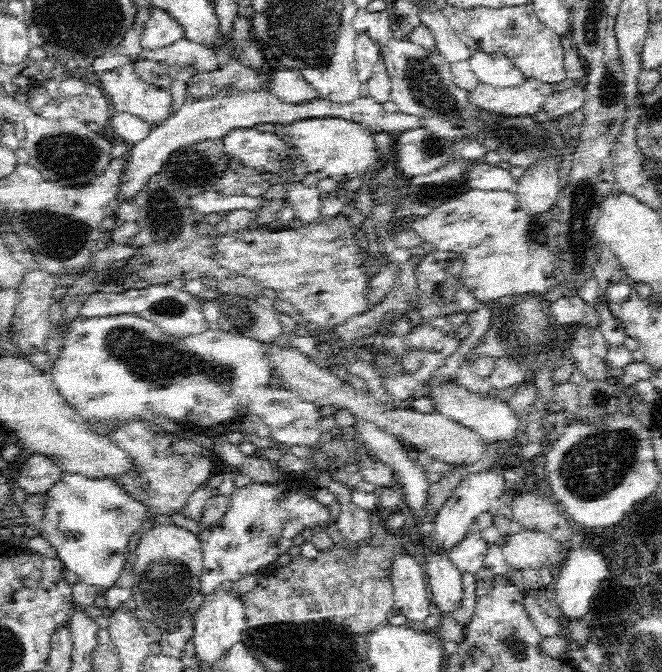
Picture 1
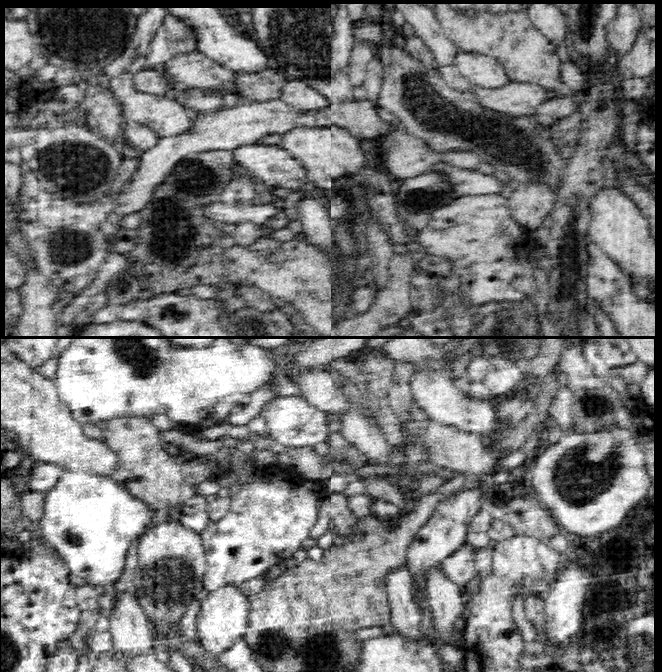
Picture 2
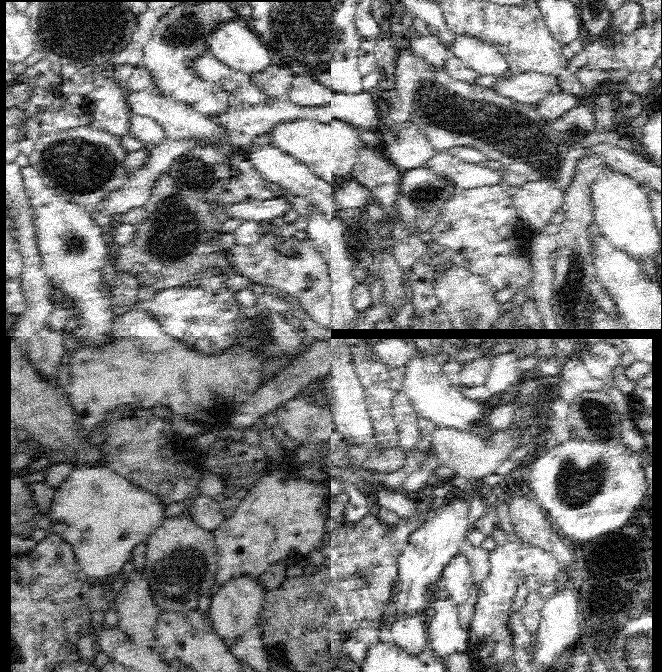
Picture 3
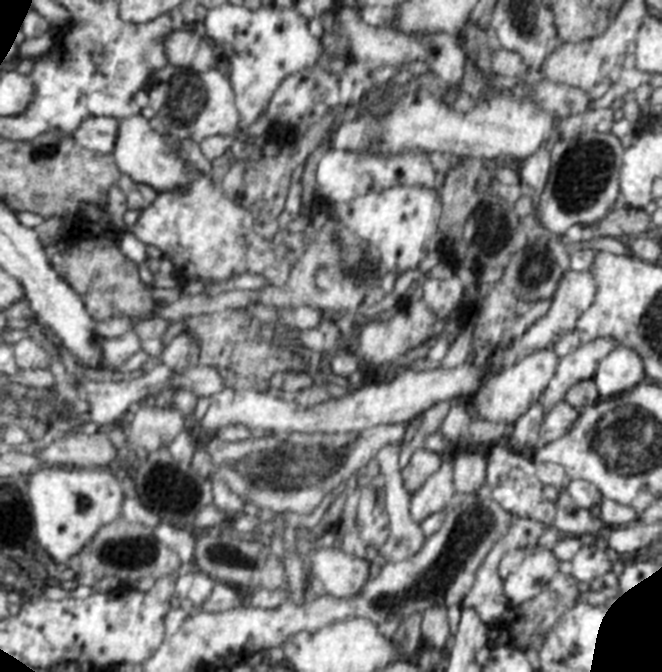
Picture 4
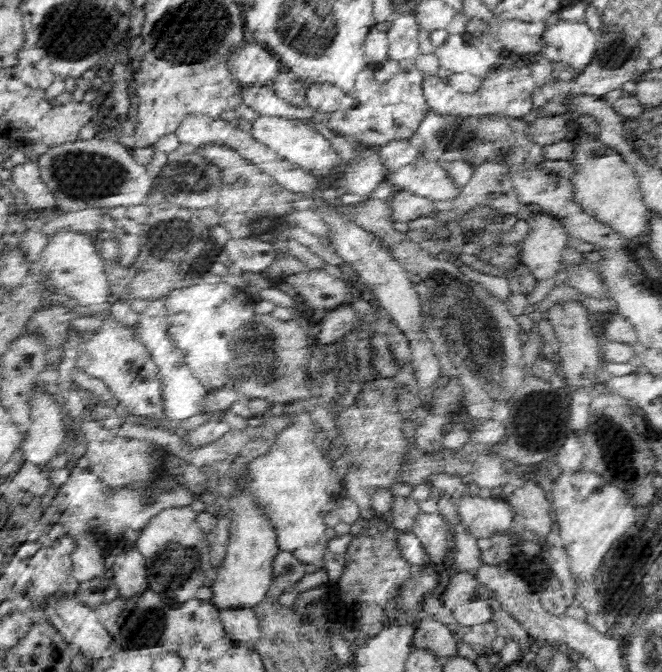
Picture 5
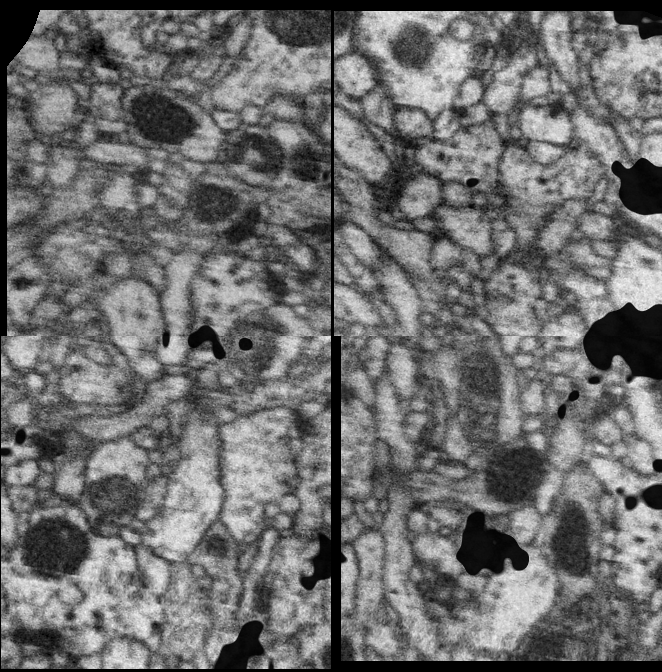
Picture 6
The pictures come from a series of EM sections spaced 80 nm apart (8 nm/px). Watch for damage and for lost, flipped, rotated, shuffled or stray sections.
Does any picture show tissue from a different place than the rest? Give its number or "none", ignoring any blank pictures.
none

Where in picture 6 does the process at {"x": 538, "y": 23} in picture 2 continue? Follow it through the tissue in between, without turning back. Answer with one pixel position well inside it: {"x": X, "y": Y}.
{"x": 660, "y": 155}

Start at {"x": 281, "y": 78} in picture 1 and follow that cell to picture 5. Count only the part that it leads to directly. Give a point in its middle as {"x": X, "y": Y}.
{"x": 325, "y": 98}

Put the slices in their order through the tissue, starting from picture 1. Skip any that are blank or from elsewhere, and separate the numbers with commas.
1, 2, 3, 4, 5, 6

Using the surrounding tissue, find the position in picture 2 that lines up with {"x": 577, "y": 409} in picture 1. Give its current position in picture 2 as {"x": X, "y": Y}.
{"x": 569, "y": 411}

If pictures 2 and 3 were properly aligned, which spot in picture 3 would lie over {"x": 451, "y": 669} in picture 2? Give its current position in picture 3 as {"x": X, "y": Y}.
{"x": 449, "y": 669}

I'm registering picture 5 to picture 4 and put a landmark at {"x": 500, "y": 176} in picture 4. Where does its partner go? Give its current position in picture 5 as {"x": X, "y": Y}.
{"x": 116, "y": 246}

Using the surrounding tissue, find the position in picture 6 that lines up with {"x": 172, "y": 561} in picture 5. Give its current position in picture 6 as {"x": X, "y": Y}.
{"x": 108, "y": 494}

